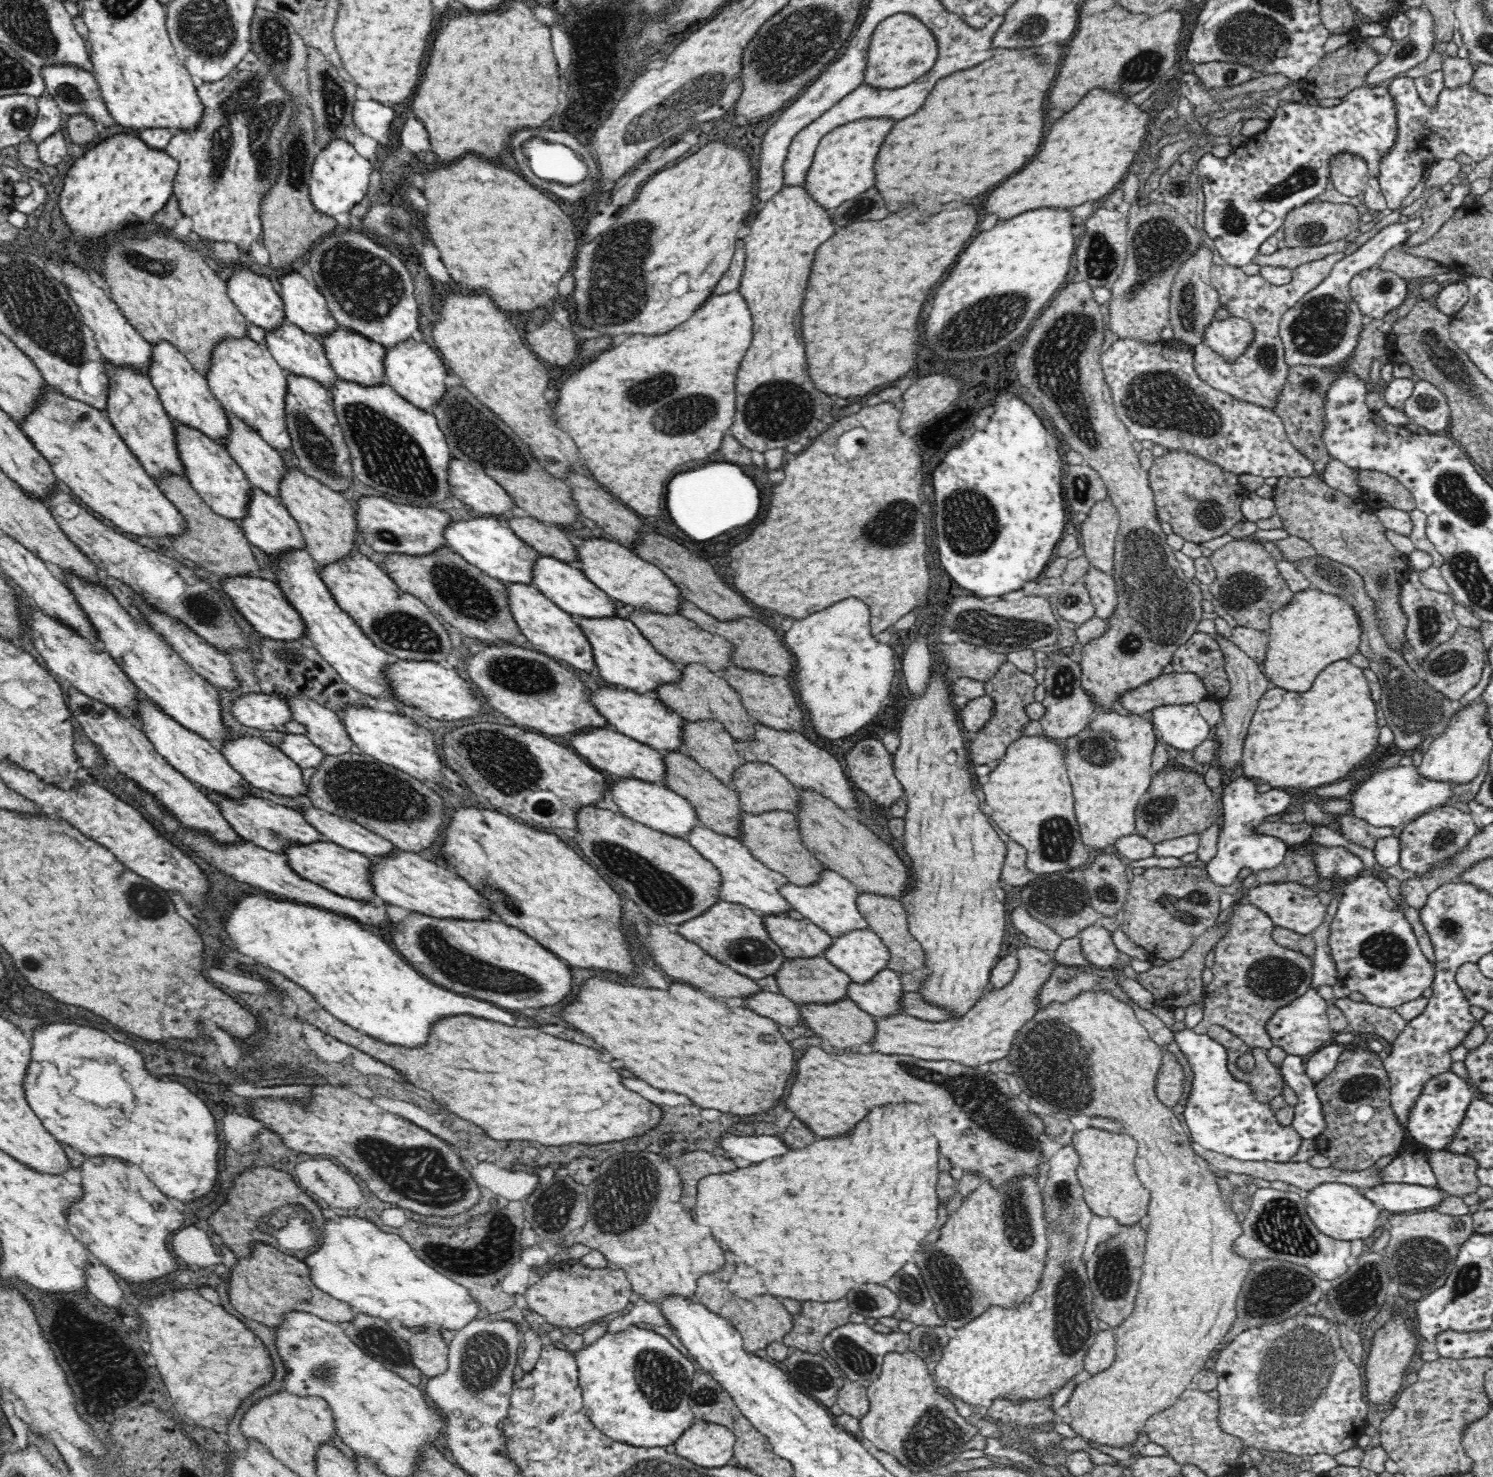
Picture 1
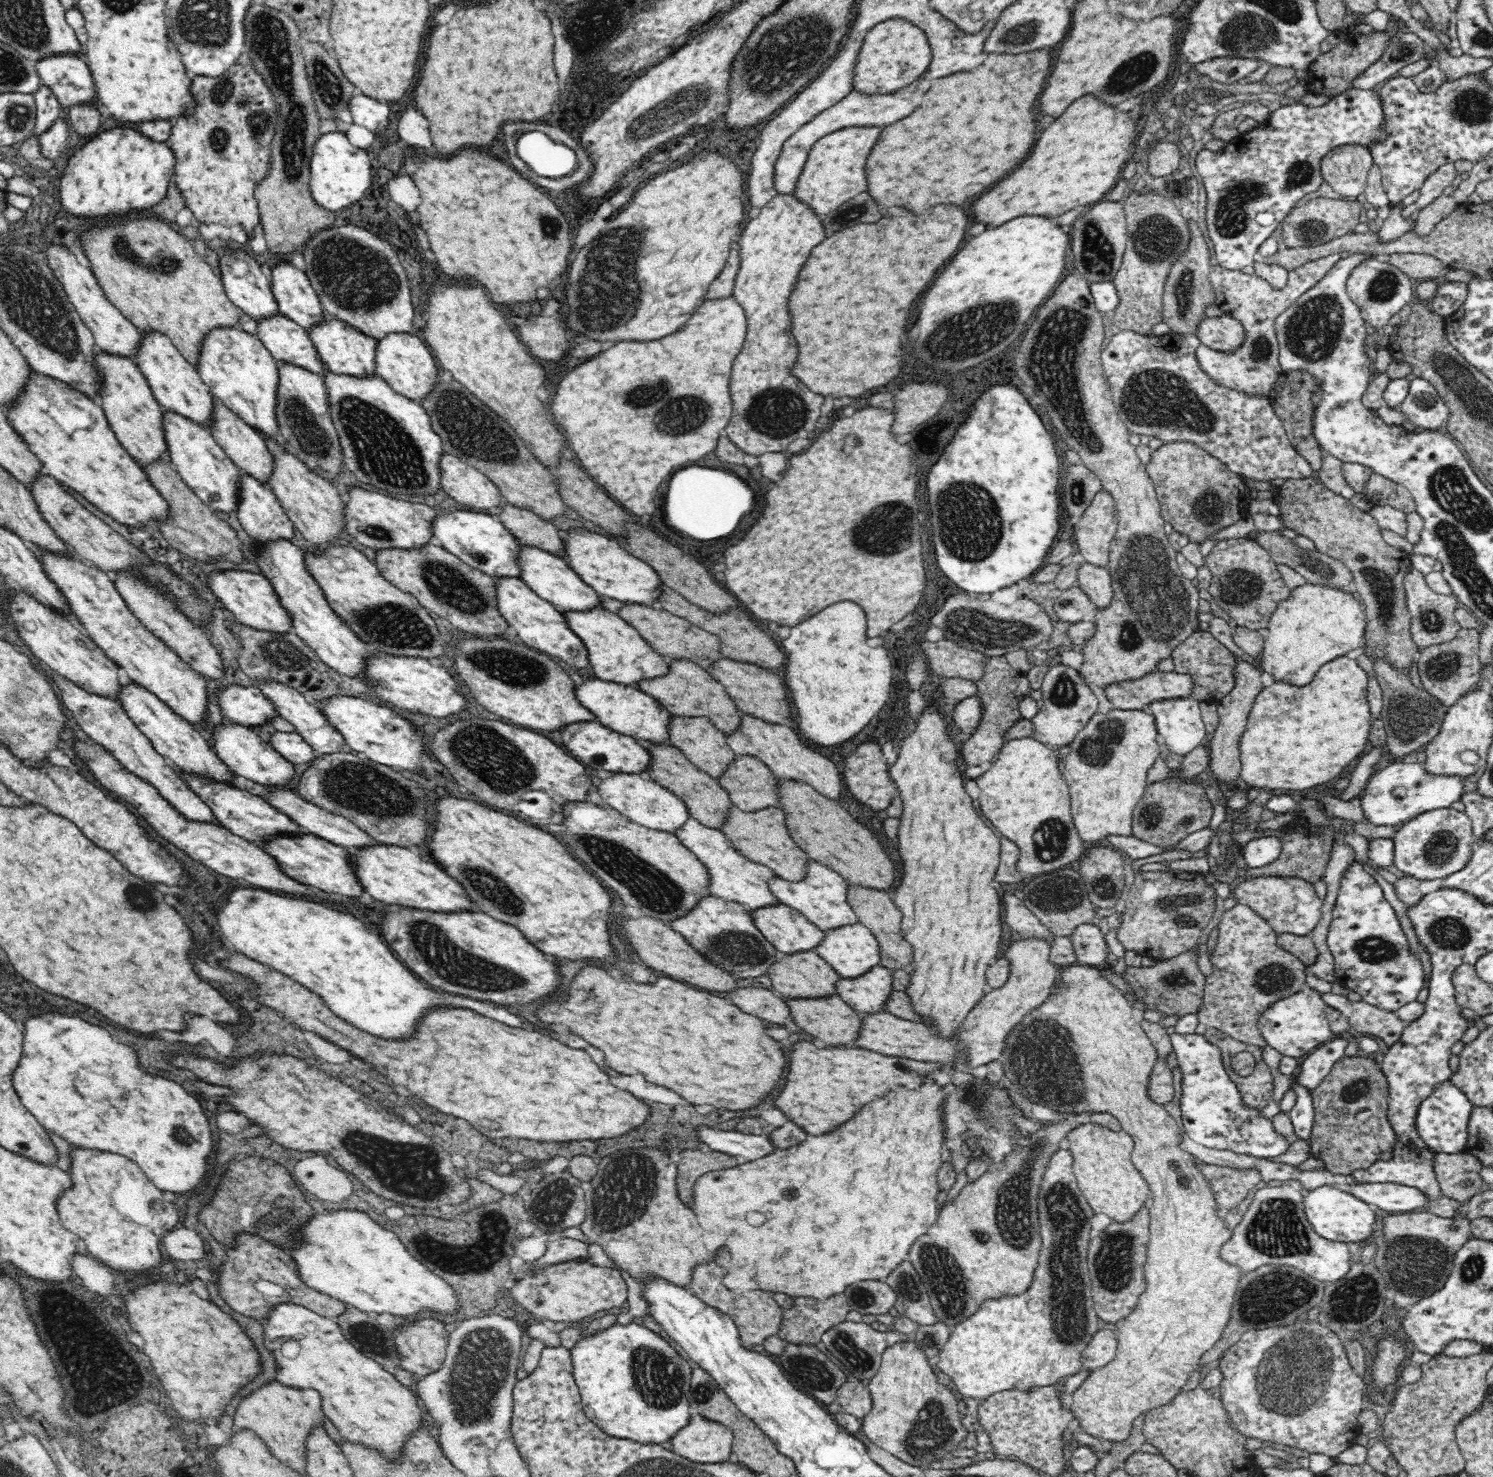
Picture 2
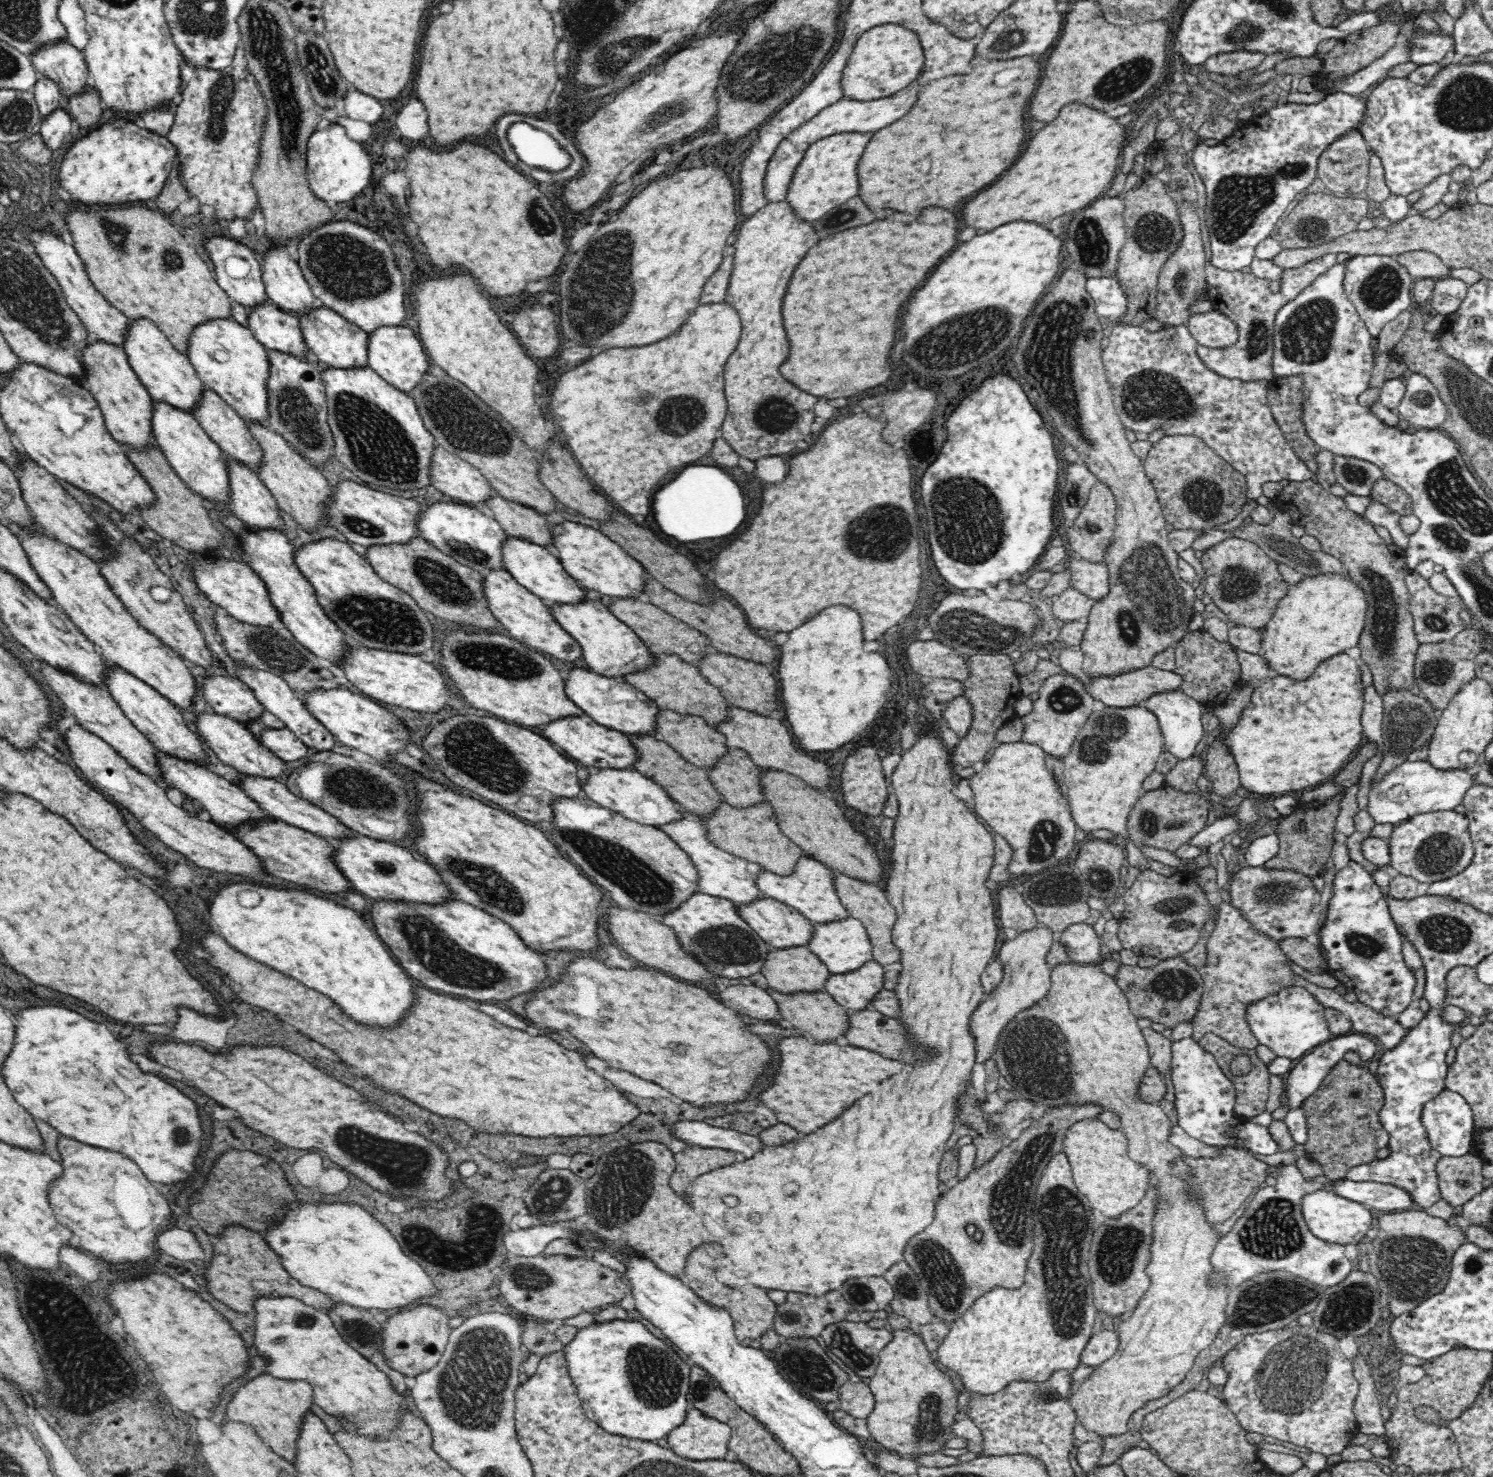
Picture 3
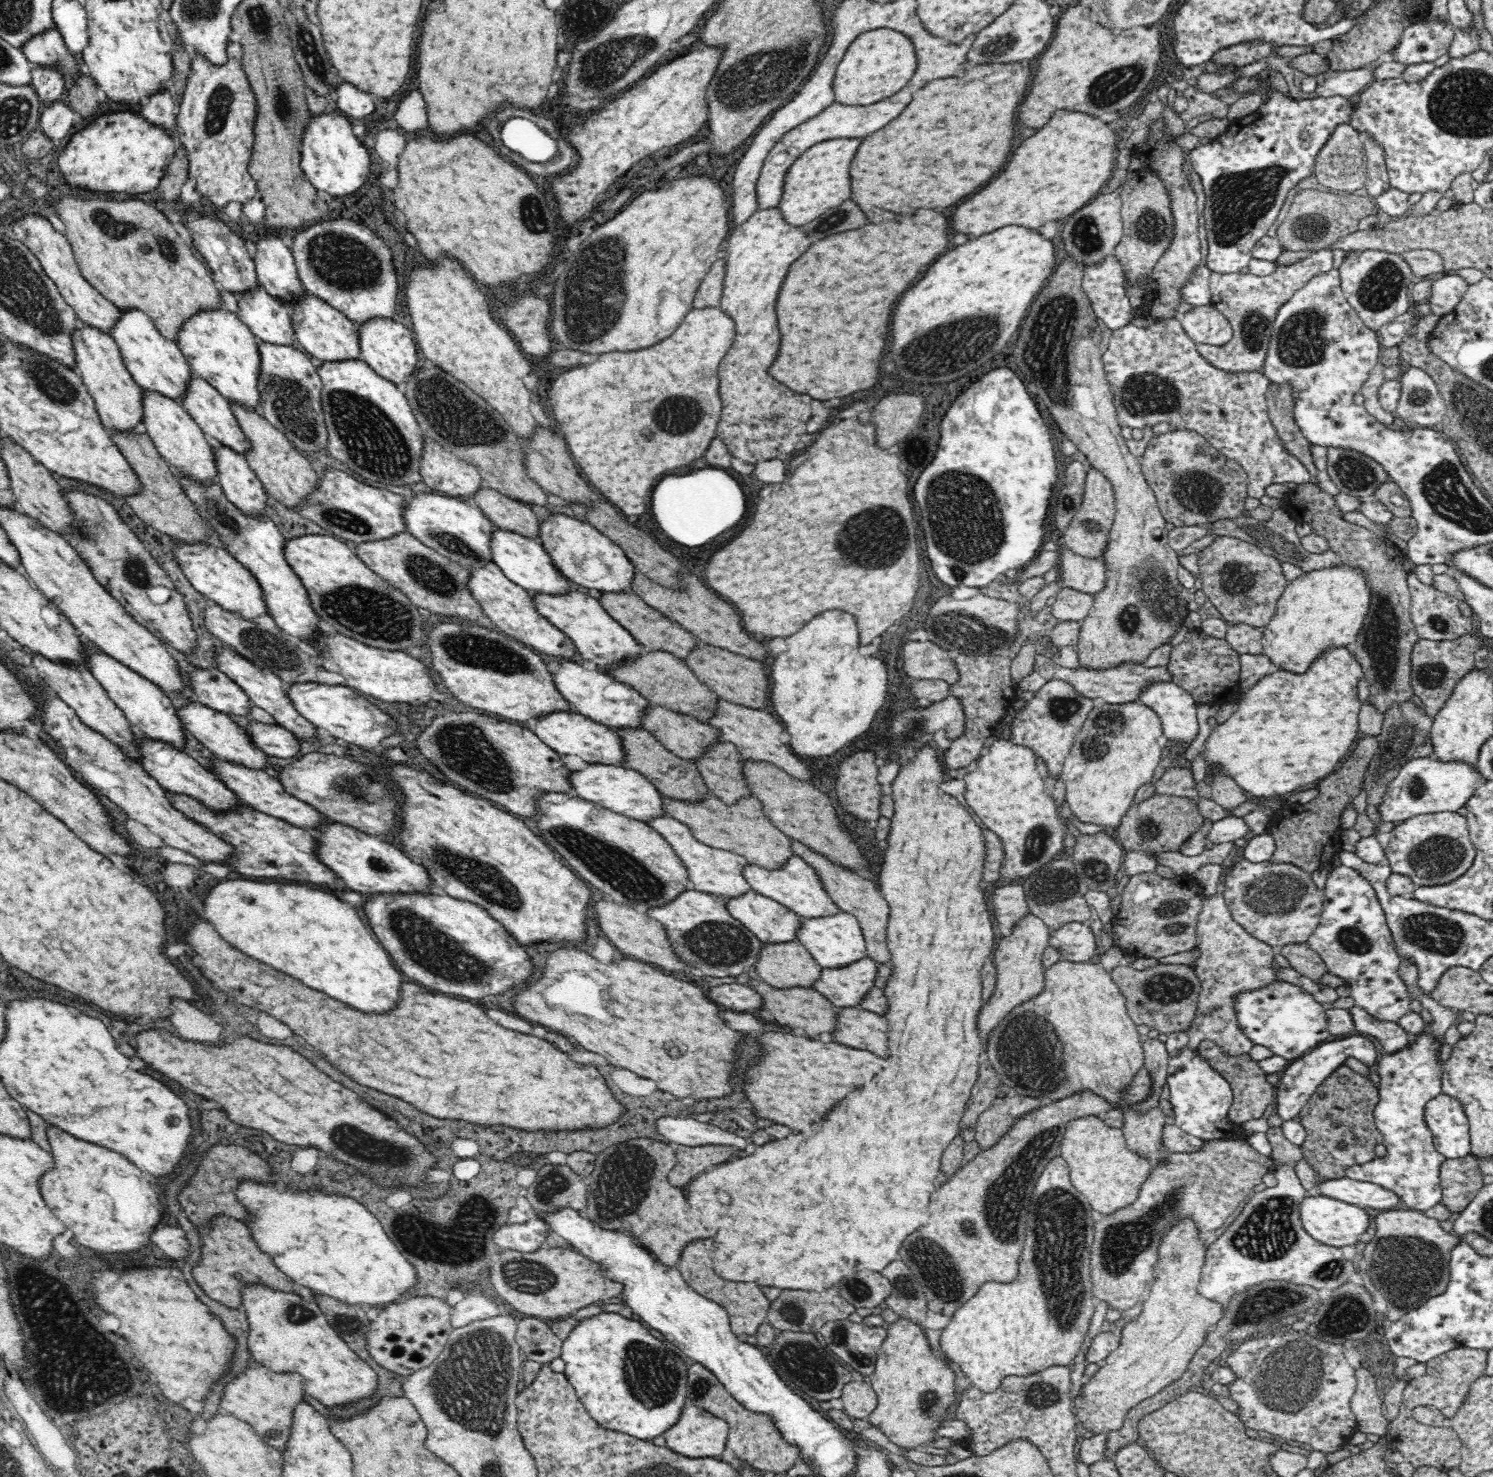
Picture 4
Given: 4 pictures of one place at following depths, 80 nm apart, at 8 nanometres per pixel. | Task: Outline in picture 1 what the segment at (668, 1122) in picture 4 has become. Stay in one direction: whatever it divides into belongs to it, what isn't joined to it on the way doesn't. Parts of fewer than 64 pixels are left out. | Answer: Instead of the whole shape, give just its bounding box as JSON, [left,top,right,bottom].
[716,1133,788,1163]

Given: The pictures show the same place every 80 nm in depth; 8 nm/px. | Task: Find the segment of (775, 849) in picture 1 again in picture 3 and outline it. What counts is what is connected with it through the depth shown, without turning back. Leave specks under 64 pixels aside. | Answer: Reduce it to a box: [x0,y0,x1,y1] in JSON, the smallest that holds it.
[678,800,803,876]

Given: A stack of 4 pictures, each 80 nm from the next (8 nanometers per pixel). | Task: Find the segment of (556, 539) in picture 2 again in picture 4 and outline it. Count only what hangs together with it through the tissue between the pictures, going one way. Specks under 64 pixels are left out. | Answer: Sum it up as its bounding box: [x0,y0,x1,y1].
[471,486,540,539]

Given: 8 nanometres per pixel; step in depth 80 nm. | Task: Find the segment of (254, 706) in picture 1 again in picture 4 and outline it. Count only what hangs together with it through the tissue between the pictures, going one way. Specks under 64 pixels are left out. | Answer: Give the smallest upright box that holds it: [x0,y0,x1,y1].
[188,668,249,715]

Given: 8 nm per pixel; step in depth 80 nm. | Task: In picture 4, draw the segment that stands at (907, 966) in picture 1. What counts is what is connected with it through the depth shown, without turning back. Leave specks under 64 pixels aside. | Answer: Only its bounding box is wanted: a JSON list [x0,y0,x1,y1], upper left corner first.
[788,839,890,962]

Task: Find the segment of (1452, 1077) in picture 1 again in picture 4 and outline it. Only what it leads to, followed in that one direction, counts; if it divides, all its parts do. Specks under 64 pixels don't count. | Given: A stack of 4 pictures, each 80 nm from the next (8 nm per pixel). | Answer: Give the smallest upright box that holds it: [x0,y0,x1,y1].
[1425,1093,1472,1159]

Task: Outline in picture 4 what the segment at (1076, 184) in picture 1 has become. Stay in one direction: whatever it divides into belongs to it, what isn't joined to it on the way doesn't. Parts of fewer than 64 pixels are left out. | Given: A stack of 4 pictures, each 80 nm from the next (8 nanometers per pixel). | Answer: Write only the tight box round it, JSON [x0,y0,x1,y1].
[952,112,1119,236]

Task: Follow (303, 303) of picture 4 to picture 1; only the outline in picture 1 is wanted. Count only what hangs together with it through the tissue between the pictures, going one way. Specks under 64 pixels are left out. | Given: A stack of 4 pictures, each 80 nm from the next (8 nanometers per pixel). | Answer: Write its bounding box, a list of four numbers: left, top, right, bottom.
[318,326,386,386]

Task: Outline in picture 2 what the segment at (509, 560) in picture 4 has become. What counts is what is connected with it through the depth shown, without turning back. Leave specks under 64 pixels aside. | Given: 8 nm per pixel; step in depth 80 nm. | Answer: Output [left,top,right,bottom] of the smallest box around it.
[516,543,601,613]

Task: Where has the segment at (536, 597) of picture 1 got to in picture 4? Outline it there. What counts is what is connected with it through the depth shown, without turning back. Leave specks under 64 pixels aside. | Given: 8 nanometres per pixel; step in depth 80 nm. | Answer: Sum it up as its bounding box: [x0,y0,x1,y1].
[468,562,577,658]

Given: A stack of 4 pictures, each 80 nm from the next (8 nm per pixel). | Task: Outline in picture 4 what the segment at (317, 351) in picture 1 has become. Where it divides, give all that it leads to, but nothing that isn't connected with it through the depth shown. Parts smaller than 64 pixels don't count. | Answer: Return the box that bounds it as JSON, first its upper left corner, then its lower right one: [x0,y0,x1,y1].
[236,286,296,344]

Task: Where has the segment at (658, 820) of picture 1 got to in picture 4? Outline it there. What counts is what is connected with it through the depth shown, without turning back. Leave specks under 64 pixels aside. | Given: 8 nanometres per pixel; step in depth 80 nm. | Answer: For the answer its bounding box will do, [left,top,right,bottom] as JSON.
[569,764,664,822]

